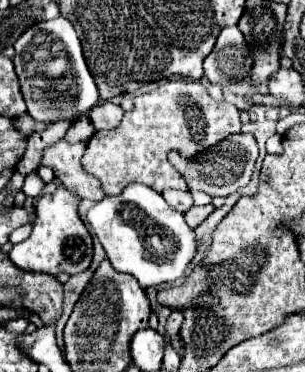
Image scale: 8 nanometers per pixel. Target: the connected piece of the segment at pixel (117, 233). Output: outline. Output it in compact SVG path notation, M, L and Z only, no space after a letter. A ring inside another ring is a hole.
M129 184L121 194L95 202L87 212L87 224L95 230L113 268L135 276L141 288L181 278L195 256L195 234L183 214L145 184Z

